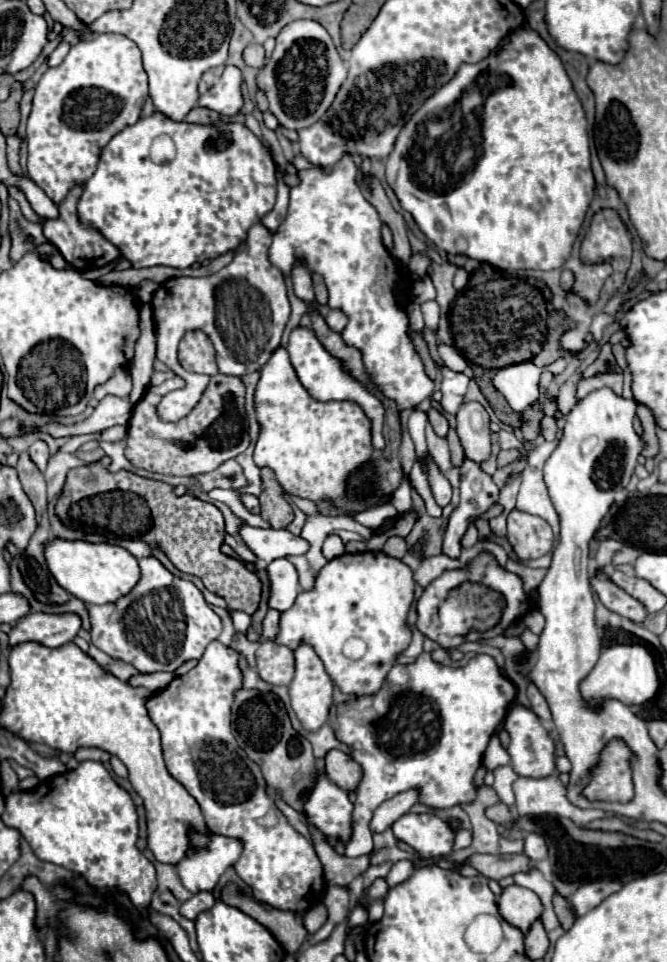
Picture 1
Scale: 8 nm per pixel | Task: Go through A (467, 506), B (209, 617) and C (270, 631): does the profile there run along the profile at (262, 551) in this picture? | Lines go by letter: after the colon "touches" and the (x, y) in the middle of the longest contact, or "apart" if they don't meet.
A: apart
B: apart
C: apart

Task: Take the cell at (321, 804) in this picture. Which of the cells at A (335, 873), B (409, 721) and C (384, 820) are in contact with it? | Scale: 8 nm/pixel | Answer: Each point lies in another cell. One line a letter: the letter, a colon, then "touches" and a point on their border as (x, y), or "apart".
A: touches (319, 830)
B: touches (350, 824)
C: apart

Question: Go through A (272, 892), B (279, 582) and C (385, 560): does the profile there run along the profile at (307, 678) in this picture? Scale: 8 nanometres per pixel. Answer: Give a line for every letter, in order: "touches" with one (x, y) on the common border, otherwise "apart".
A: apart
B: apart
C: touches (319, 658)

